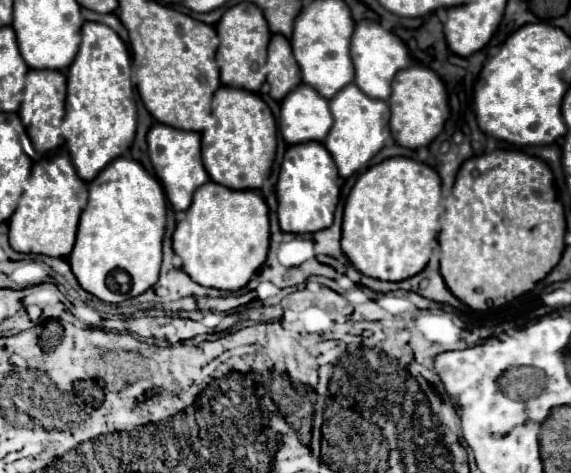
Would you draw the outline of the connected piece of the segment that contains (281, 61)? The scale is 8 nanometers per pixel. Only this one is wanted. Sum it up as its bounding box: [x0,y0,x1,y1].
[267,34,301,100]

